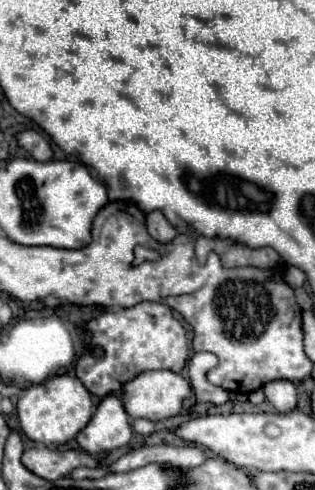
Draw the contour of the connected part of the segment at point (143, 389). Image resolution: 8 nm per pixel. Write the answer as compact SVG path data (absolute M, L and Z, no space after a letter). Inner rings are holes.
M141 371L137 377L123 385L123 407L133 419L143 417L149 421L161 421L179 415L183 399L189 397L189 393L189 381L185 381L181 375L173 371Z

